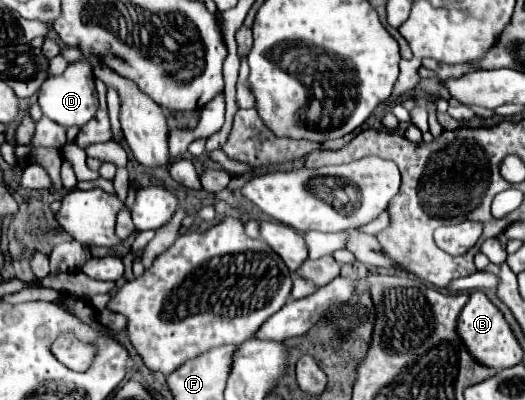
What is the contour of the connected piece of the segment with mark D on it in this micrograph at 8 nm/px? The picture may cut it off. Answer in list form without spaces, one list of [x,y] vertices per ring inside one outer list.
[[[71,63],[61,75],[49,77],[39,91],[39,107],[45,117],[63,127],[83,127],[85,123],[89,123],[89,119],[93,119],[93,115],[97,113],[97,91],[89,63]]]

